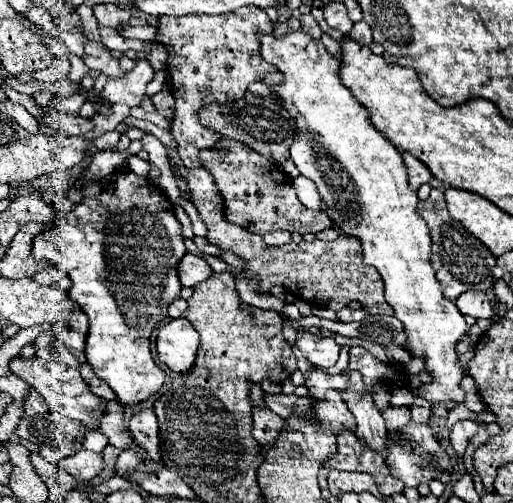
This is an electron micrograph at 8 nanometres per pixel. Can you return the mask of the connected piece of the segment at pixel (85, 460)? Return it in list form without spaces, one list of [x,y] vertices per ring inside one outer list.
[[[78,450],[74,456],[64,458],[62,464],[68,470],[68,474],[80,482],[96,478],[104,466],[102,456],[96,452],[90,452],[90,450]]]

